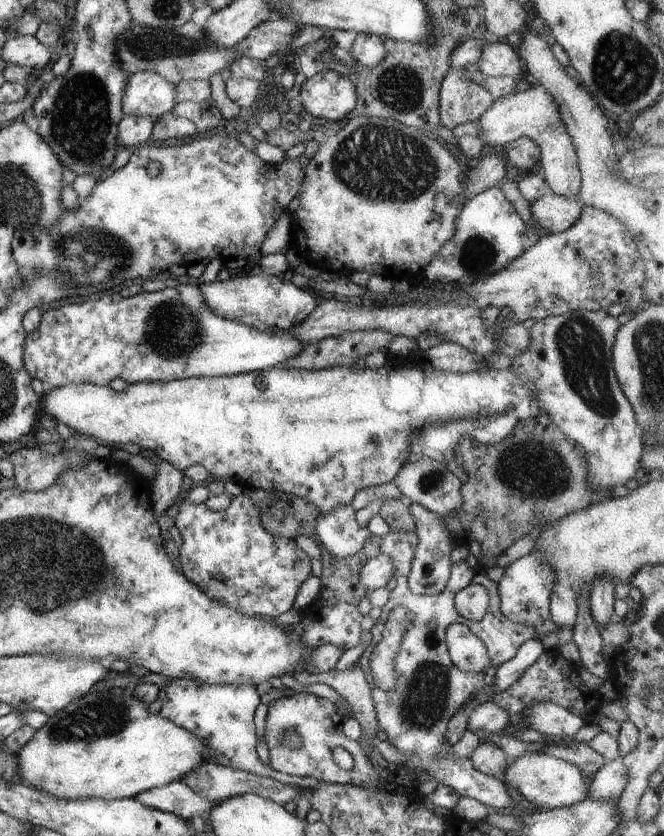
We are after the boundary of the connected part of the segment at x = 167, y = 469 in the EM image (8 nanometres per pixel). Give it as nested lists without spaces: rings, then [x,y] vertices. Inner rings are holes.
[[[169,462],[157,465],[156,478],[151,485],[151,508],[156,517],[166,514],[168,508],[176,504],[178,496],[186,488],[184,477],[183,471]]]

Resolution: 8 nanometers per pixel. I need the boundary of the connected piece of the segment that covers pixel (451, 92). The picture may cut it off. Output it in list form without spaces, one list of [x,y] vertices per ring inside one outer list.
[[[449,70],[439,92],[439,115],[447,129],[464,122],[476,122],[494,98],[480,84],[467,79],[460,71]]]

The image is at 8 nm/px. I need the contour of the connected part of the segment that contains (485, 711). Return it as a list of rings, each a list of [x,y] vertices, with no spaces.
[[[492,701],[478,705],[469,714],[468,728],[472,732],[485,729],[487,732],[499,733],[509,726],[509,712]]]

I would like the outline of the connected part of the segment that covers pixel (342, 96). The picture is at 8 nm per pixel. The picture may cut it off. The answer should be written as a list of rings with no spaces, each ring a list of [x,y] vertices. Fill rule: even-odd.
[[[329,68],[307,78],[299,96],[312,116],[324,120],[342,120],[354,110],[358,100],[356,84]]]

